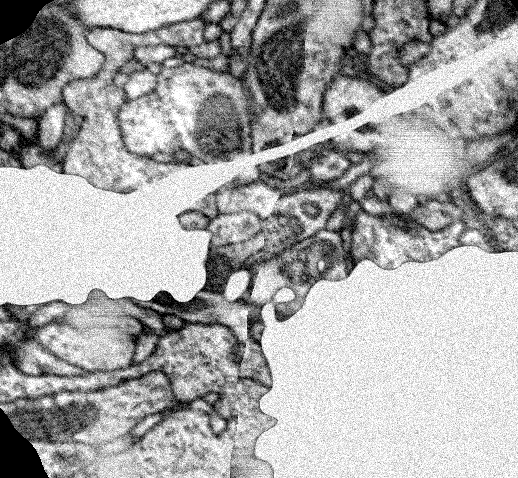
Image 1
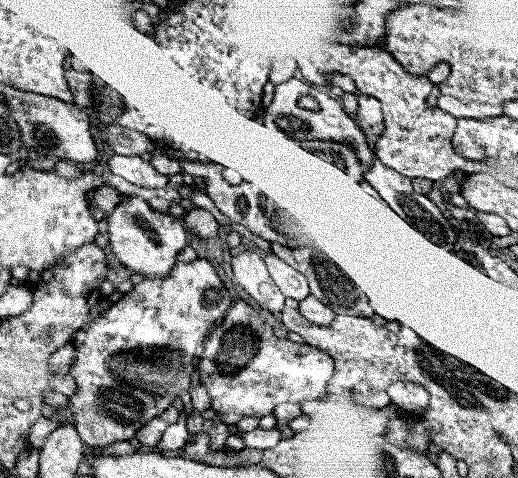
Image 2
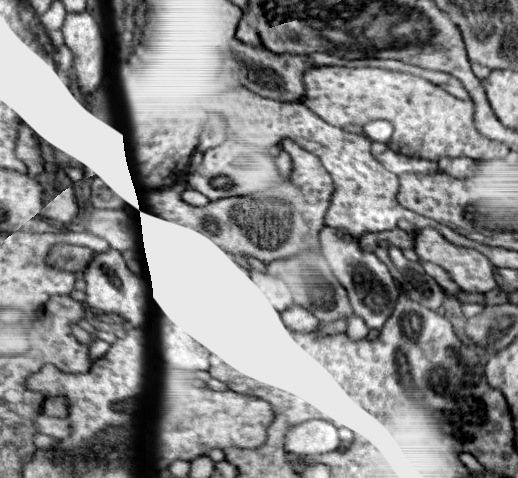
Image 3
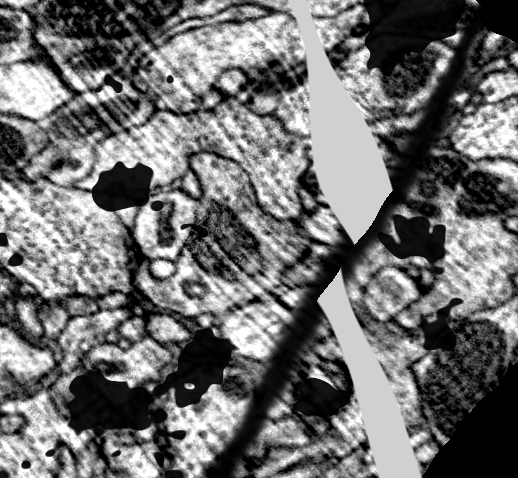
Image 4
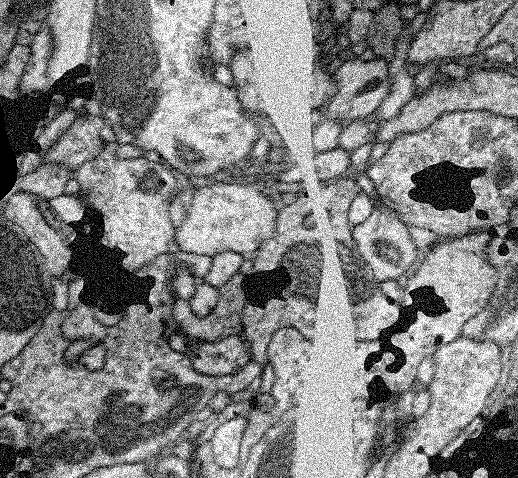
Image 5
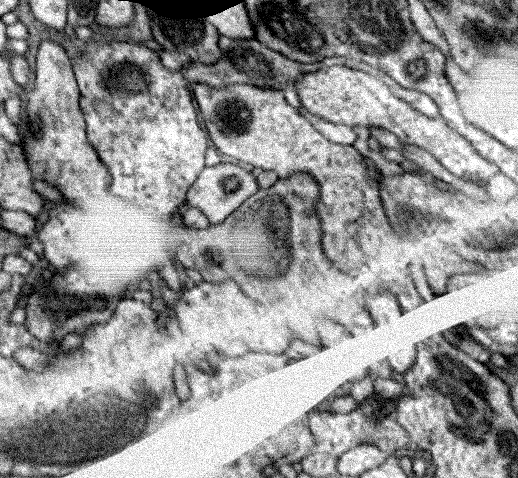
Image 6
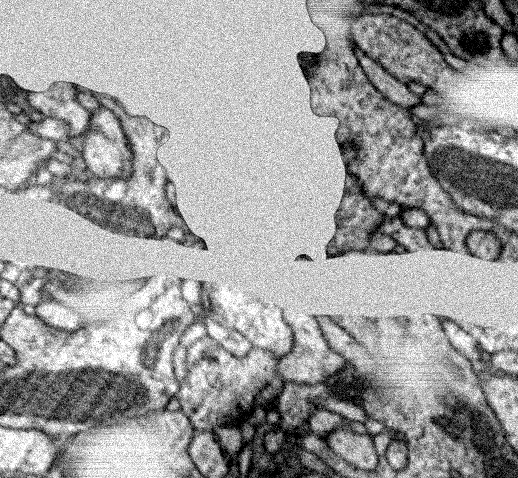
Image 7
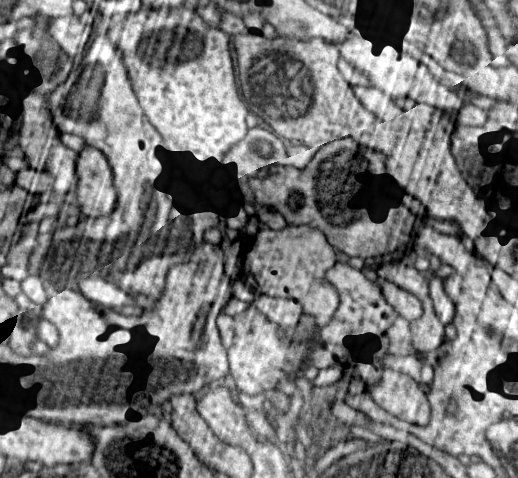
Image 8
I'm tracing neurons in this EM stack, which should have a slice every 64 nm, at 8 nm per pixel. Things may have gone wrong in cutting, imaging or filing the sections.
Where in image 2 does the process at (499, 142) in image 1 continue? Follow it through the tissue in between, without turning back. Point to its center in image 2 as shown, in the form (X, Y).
(65, 168)

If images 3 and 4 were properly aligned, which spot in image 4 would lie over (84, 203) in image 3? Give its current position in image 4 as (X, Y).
(48, 337)

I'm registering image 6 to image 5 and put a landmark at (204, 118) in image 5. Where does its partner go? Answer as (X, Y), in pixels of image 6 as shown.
(120, 343)

